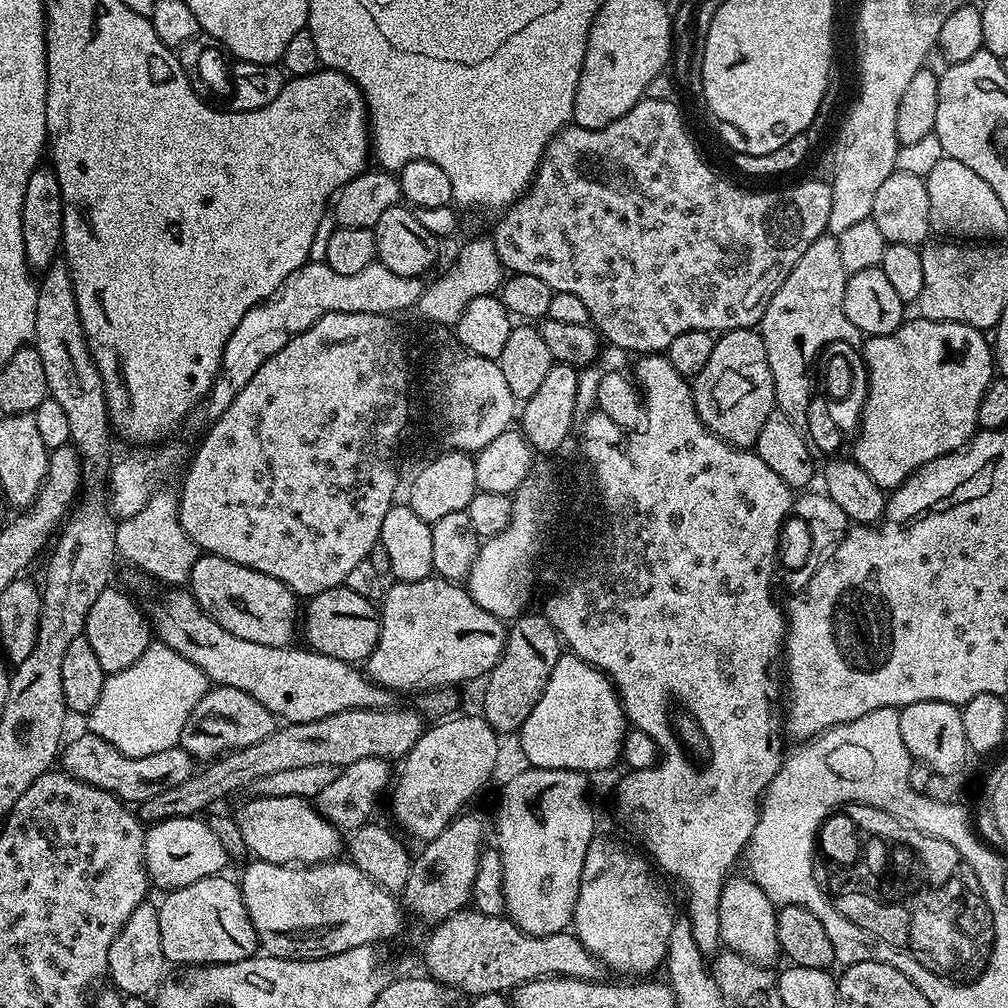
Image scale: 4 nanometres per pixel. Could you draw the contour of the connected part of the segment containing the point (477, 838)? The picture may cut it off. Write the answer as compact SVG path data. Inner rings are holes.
M461 814L450 821L446 830L427 841L420 853L415 853L410 878L402 893L402 904L428 926L435 926L455 912L463 912L472 898L474 878L478 874L480 853L485 847L484 820L480 816Z

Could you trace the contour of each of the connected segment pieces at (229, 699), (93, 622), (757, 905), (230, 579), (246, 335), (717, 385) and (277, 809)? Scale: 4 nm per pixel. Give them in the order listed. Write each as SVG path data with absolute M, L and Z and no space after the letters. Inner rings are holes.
M212 686L198 702L198 706L194 706L180 735L179 747L185 748L193 761L211 762L229 752L235 752L238 748L262 742L262 738L266 738L277 727L277 717L270 710L266 710L262 702L250 698L250 694L233 688Z
M109 586L102 590L102 594L98 594L94 606L90 606L83 636L90 642L105 674L121 672L134 666L134 662L138 662L138 658L142 658L147 650L150 643L150 620L145 609L143 612L126 593L119 592L116 586Z
M729 877L719 899L719 934L721 943L756 965L768 966L780 954L777 938L777 907L749 877Z
M200 554L194 562L187 587L200 609L214 618L222 630L230 630L230 634L246 638L246 642L286 648L298 636L298 621L302 616L298 597L286 585L278 582L278 578L270 578L270 574L250 570L250 566L230 562L221 556Z
M378 262L366 266L366 270L358 270L358 274L338 274L330 270L326 263L304 264L276 291L276 295L265 300L263 304L254 305L244 315L242 322L230 334L230 342L226 342L226 350L222 354L220 373L208 392L202 405L202 413L208 422L215 422L230 410L234 398L246 390L250 378L262 370L262 366L282 346L286 346L291 337L304 332L314 322L318 322L331 312L378 312L396 314L411 309L416 300L424 293L426 284L421 277L394 274L394 270L386 270Z
M735 328L729 332L723 333L717 339L713 352L710 354L710 359L706 361L706 367L697 374L697 376L691 381L692 385L692 397L694 398L694 406L698 410L698 418L702 418L702 422L712 431L715 436L721 436L723 440L734 445L736 448L742 448L745 450L751 449L756 443L758 433L762 431L762 425L766 422L766 418L770 418L770 414L776 408L776 395L774 394L774 374L770 370L770 358L766 358L766 346L764 345L764 339L760 337L759 331L751 328Z
M253 795L235 813L247 851L257 860L307 866L337 859L342 852L342 833L324 815L302 798L274 798Z

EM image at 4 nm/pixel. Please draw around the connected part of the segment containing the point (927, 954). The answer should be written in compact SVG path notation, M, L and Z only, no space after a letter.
M959 872L943 887L928 890L925 896L918 897L913 904L910 904L910 911L912 917L907 947L916 960L922 962L922 966L926 966L926 970L953 982L968 982L983 972L992 950L994 930L992 929L992 911L976 879L972 880Z

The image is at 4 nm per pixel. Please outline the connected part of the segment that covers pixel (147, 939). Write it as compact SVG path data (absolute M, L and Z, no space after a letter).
M155 903L139 904L110 946L108 976L116 991L124 996L147 997L155 993L165 979L166 961L162 954L162 934L158 934L159 913L159 907Z

